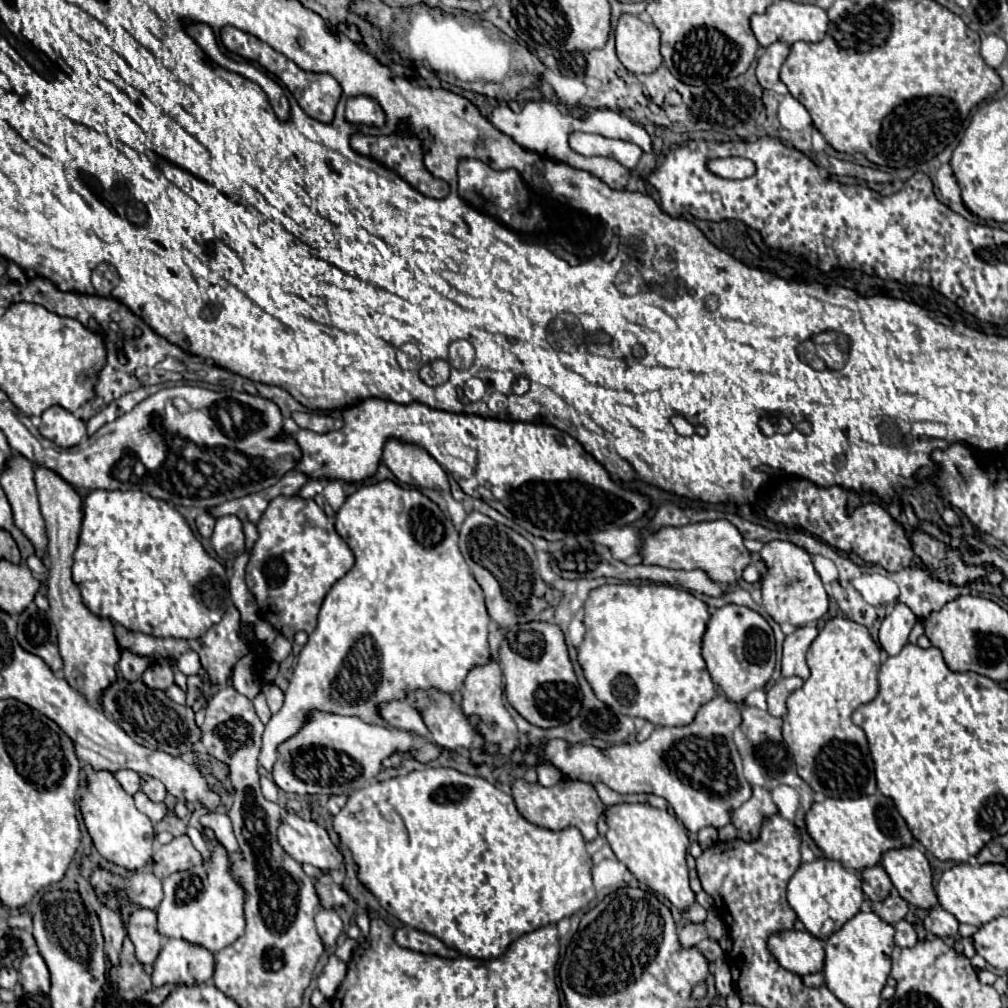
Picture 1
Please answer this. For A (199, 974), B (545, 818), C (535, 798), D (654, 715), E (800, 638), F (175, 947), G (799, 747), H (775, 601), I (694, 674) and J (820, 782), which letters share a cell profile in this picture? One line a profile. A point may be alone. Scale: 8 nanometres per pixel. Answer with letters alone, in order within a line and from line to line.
A F
B C
D I
E
G J
H

